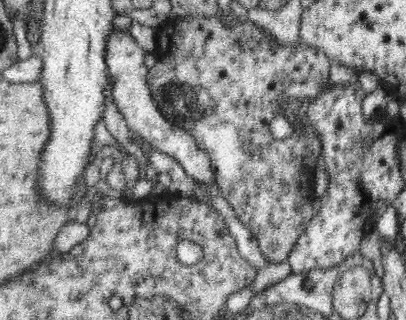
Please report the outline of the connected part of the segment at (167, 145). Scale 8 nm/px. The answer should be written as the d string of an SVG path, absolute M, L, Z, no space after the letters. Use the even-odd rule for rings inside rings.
M112 25L112 31L105 46L105 63L107 64L108 80L112 83L113 102L126 119L132 133L140 136L144 143L159 153L175 159L185 170L188 178L195 182L213 183L216 178L212 171L209 154L199 148L195 138L187 130L173 125L165 119L153 99L151 86L148 83L148 70L143 62L144 51L129 34L129 29L119 30Z

